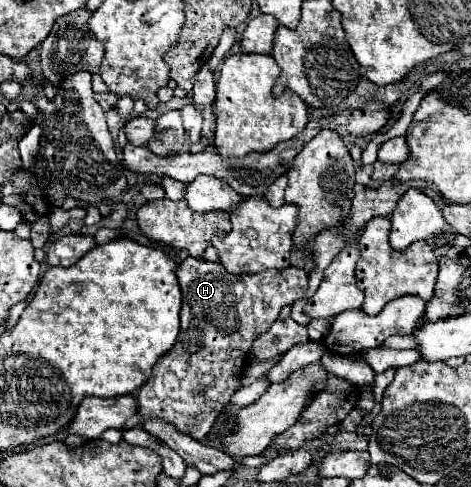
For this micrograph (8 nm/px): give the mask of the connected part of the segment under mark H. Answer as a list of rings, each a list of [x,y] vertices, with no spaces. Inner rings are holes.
[[[198,258],[180,262],[176,274],[182,288],[178,340],[168,354],[158,358],[148,382],[138,390],[138,414],[126,421],[124,429],[156,416],[172,422],[184,434],[202,440],[236,392],[252,340],[272,326],[284,306],[304,298],[308,274],[302,268],[288,266],[284,270],[234,276],[220,262]]]

